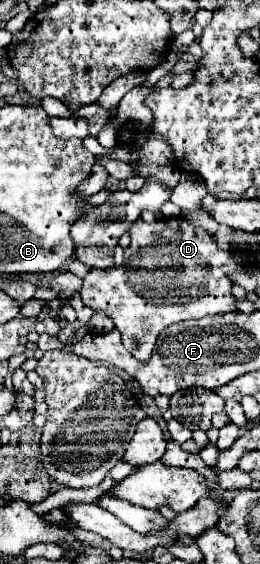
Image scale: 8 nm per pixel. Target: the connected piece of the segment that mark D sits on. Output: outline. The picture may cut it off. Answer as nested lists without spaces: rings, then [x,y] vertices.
[[[138,218],[138,222],[130,224],[130,238],[132,242],[126,248],[124,264],[106,270],[90,270],[82,282],[80,296],[86,306],[92,310],[102,310],[114,320],[118,332],[122,334],[122,342],[132,356],[142,362],[148,360],[160,332],[174,322],[236,310],[236,298],[232,294],[234,282],[228,278],[228,274],[244,270],[244,254],[222,250],[214,236],[188,224],[184,218],[160,218],[154,222],[144,222]]]

